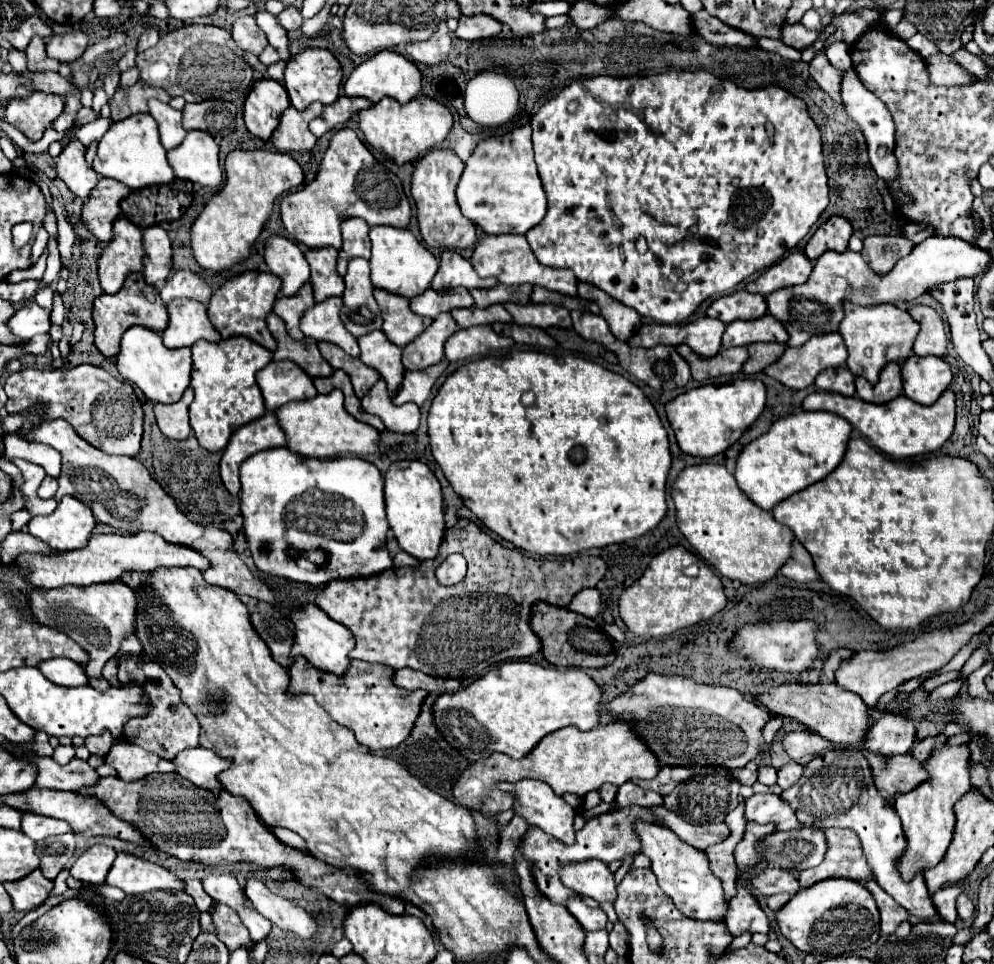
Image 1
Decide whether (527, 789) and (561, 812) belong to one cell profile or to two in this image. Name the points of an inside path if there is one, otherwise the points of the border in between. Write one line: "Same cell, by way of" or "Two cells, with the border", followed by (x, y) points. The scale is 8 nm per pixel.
Same cell, by way of (556, 804)

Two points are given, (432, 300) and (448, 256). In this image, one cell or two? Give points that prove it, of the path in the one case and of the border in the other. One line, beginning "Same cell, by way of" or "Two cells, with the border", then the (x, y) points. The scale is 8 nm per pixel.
Two cells, with the border (431, 288), (433, 288), (435, 291), (456, 290), (456, 288), (463, 287), (466, 287), (468, 290), (470, 290)

